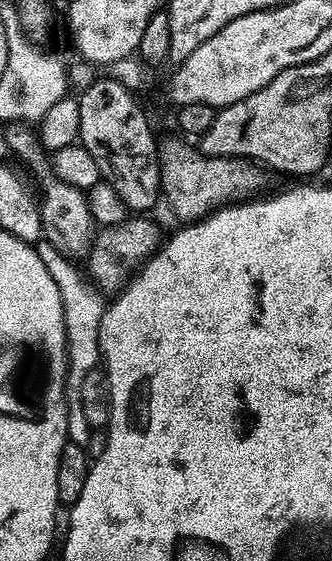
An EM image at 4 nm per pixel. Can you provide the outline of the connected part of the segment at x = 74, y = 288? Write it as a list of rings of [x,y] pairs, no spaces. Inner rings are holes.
[[[40,239],[37,241],[36,245],[37,253],[39,254],[39,258],[43,258],[43,266],[47,266],[47,274],[51,274],[52,281],[55,282],[55,286],[59,288],[59,298],[61,299],[62,306],[63,306],[63,326],[65,327],[65,353],[69,356],[69,371],[67,373],[67,384],[70,389],[77,390],[80,389],[81,383],[83,382],[83,378],[85,375],[88,374],[88,372],[94,371],[102,363],[101,358],[101,343],[99,342],[99,326],[103,322],[103,314],[105,313],[105,309],[107,307],[106,301],[96,300],[95,297],[92,296],[91,293],[88,292],[87,289],[85,289],[86,281],[83,279],[81,281],[81,276],[79,273],[77,273],[77,268],[72,259],[70,257],[63,255],[59,250],[55,250],[55,246],[51,246],[51,242],[47,242],[45,239]]]

